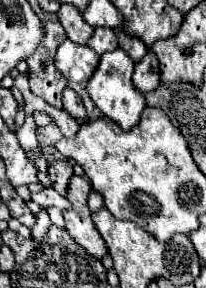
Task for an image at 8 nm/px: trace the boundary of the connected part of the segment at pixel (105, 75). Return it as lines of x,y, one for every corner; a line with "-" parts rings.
115,49
115,51
101,55
99,67
97,67
95,75
91,77
91,81
87,83
87,91
89,91
95,107
99,107
105,117
119,123
123,129
131,129
133,125
137,125
141,111
145,109
145,95
135,89
135,85
131,83
131,75
133,75
131,57
127,57
127,53
123,53
123,49

